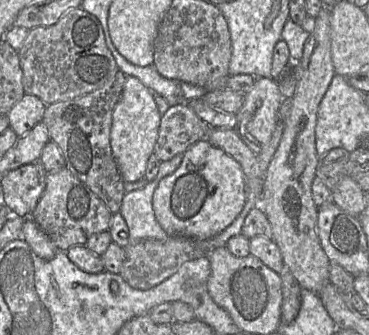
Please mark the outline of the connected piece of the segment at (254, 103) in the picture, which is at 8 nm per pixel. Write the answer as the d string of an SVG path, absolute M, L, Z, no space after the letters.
M257 77L252 88L245 93L243 105L236 114L235 131L256 155L272 137L283 98L278 82L272 78Z

